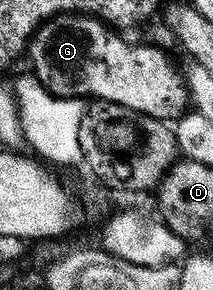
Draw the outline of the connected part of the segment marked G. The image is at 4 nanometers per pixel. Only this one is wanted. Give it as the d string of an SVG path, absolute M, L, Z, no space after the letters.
M54 16L41 24L26 56L32 59L31 71L55 96L93 96L93 101L121 104L155 120L179 120L190 108L190 93L182 72L168 61L162 49L127 44L120 36L95 16Z

